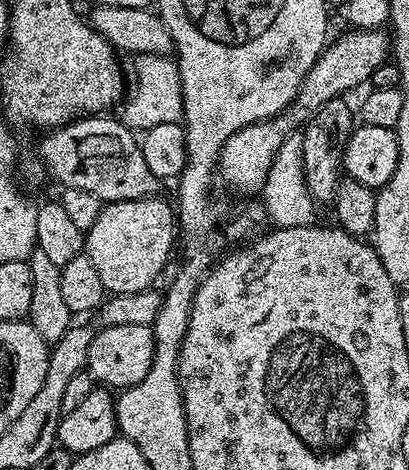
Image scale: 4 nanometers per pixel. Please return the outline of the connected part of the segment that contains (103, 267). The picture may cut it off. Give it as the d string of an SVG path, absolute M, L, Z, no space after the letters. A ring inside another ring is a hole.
M155 195L103 204L96 223L84 233L84 252L100 274L107 294L135 293L151 288L162 273L176 237L176 209Z

